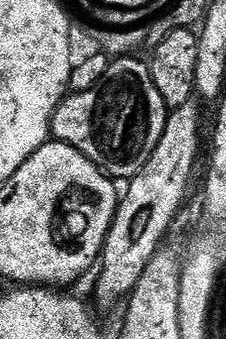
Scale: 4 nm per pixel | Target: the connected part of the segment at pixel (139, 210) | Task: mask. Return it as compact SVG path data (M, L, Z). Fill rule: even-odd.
M195 102L175 108L166 121L166 129L162 133L162 141L158 141L158 149L150 153L150 161L142 165L142 169L133 179L127 180L128 192L123 192L116 216L104 243L104 254L98 263L100 276L96 279L96 299L104 307L112 307L115 303L123 304L131 295L134 285L138 285L138 277L146 273L146 265L150 265L150 257L165 242L172 222L180 215L184 202L188 199L188 190L192 187L192 174L196 171L196 162L200 159L200 111Z

